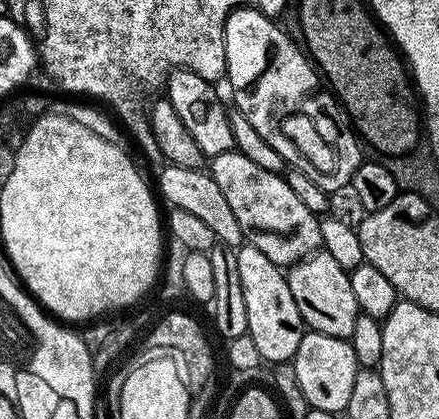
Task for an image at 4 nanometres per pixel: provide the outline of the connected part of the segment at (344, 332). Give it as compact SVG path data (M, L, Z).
M318 249L288 268L287 278L291 285L291 297L295 297L295 305L299 305L306 328L327 333L327 337L349 340L355 329L359 308L355 301L355 289L351 289L349 272L343 269L343 265L339 265L331 253Z

